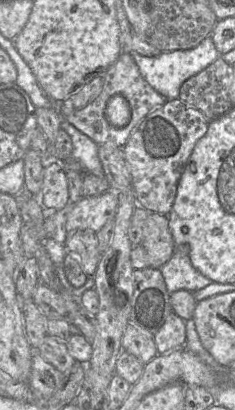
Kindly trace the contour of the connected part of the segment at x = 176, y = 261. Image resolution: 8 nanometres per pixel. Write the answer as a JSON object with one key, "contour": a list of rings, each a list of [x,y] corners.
{"contour":[[[189,245],[177,246],[170,260],[160,270],[170,295],[181,289],[190,292],[199,291],[213,283],[192,265]]]}

